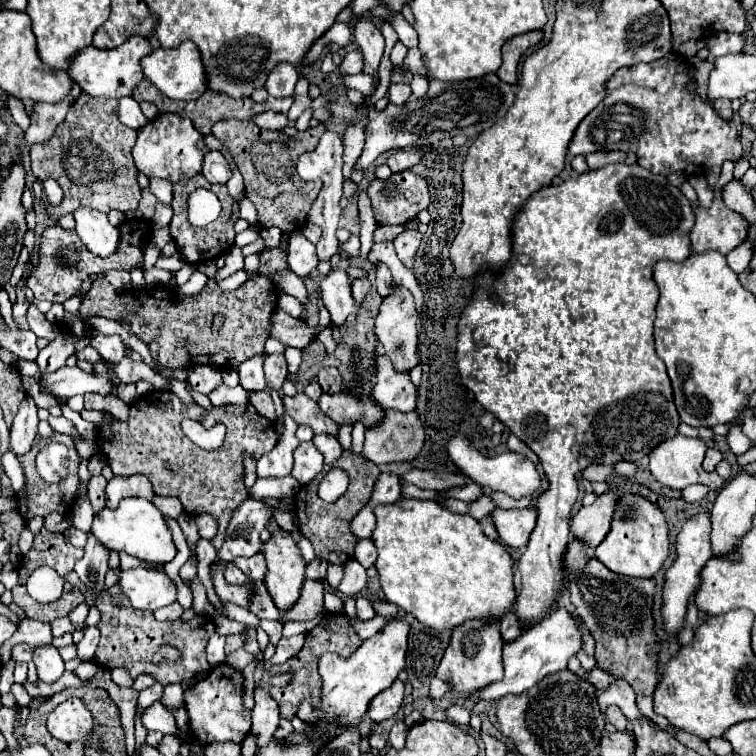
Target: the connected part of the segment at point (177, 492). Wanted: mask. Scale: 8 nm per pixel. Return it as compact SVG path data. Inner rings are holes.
M152 391L138 397L130 405L128 421L116 419L112 427L100 429L98 449L108 459L114 475L146 475L152 481L156 495L178 497L184 505L184 511L192 515L210 513L218 523L212 545L216 547L216 551L220 551L232 511L248 497L244 487L244 465L240 453L248 451L256 459L260 459L260 455L272 451L272 447L276 445L276 433L266 417L250 411L242 413L242 419L238 415L226 419L226 439L222 447L214 451L204 451L182 433L180 423L184 417L188 417L188 409L174 393ZM168 463L172 465L174 473L166 469Z

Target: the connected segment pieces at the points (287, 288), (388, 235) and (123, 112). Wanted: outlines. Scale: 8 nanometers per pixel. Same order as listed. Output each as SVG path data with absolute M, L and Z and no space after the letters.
M286 269L280 271L280 273L276 273L276 277L272 277L272 281L276 285L280 285L284 293L296 297L304 307L308 305L308 289L300 277L292 275L292 271L286 271Z
M386 225L386 227L378 227L374 235L376 235L376 241L394 241L402 231L404 231L404 225Z
M124 97L120 103L120 121L132 129L140 129L146 125L146 117L140 111L140 103L136 103L134 97Z

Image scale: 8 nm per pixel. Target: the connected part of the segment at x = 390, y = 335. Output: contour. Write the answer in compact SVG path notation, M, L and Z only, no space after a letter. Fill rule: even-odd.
M396 287L392 295L384 297L384 301L380 305L380 313L376 317L374 331L376 331L378 341L384 345L384 353L388 357L392 355L394 367L398 371L408 371L408 369L412 369L418 363L418 359L416 359L416 343L418 343L416 323L418 323L418 313L414 309L412 293L406 287Z

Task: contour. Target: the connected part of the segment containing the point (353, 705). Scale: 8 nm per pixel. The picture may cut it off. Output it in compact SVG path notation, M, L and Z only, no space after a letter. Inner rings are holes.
M396 617L388 621L374 637L366 639L352 657L342 659L334 653L324 653L320 657L320 675L324 681L320 719L326 719L330 723L328 735L336 733L336 719L344 727L356 727L360 717L366 713L372 697L376 697L380 691L388 689L394 683L398 673L406 665L408 633L410 633L410 623Z

